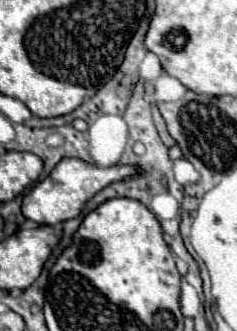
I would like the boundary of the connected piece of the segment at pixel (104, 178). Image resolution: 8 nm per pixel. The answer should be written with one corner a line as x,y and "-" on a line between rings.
62,158
56,168
42,180
38,182
26,196
22,202
22,214
38,224
48,224
48,226
56,226
62,224
70,218
80,216
84,204
102,188
114,184
114,182
122,182
122,180
130,180
130,176
138,176
138,166
134,164
116,164
116,166
108,166
108,168
98,168
94,164
88,164
80,158

